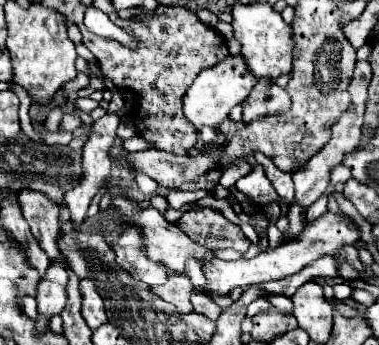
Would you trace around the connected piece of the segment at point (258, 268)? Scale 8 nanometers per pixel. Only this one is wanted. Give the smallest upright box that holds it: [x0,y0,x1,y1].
[203,212,361,296]

